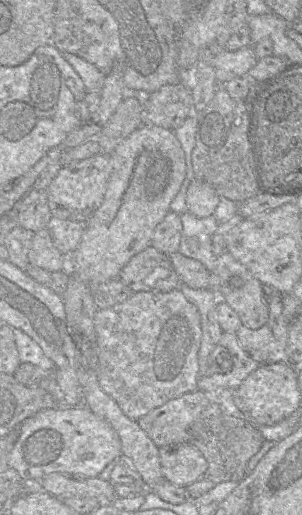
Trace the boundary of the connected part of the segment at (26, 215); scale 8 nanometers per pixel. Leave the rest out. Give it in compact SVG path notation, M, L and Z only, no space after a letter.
M46 190L30 191L20 201L18 225L22 228L35 233L46 228L51 217Z

